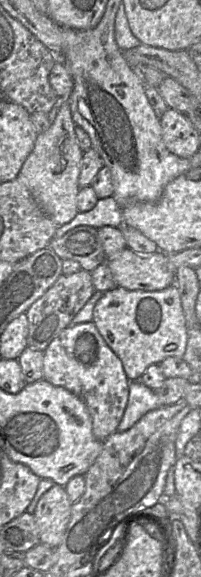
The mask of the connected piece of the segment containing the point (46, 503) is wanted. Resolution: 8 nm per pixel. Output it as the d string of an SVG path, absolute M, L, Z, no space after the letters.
M54 484L41 496L33 513L41 543L52 548L60 544L70 521L71 508L64 486Z

